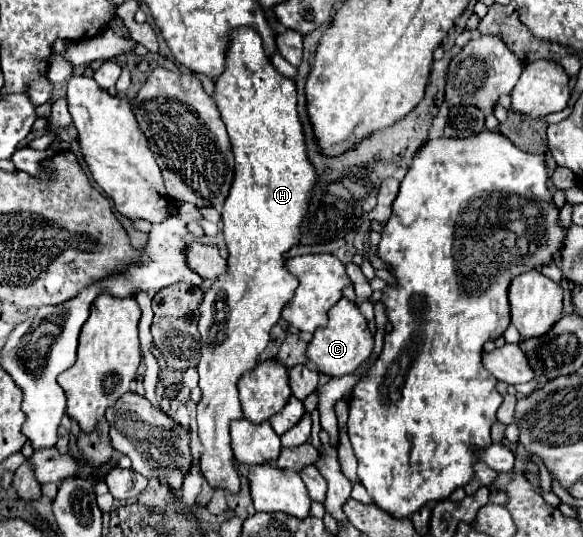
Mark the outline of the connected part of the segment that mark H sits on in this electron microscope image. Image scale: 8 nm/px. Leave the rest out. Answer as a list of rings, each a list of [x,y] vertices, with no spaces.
[[[241,27],[241,29],[235,29],[233,35],[231,35],[231,45],[229,45],[229,51],[227,51],[227,67],[223,71],[223,75],[217,79],[215,83],[215,103],[221,111],[221,117],[223,117],[223,123],[227,125],[227,131],[229,131],[229,139],[231,139],[231,149],[235,153],[235,179],[233,179],[233,185],[229,189],[229,195],[223,203],[223,233],[225,233],[225,243],[227,243],[227,251],[229,251],[229,257],[227,257],[227,269],[225,269],[225,275],[221,275],[221,279],[213,281],[211,287],[203,293],[203,301],[201,301],[201,307],[199,307],[199,313],[201,313],[201,319],[199,319],[199,333],[201,333],[201,359],[197,363],[197,371],[199,371],[199,389],[201,389],[201,401],[197,403],[197,425],[199,425],[199,439],[201,439],[201,445],[203,445],[203,451],[201,451],[201,473],[203,477],[207,479],[207,483],[213,487],[213,489],[223,489],[223,491],[229,491],[229,493],[239,493],[239,475],[235,471],[235,465],[233,465],[233,451],[231,451],[231,445],[229,445],[229,423],[233,419],[241,419],[243,417],[243,411],[241,411],[241,405],[239,405],[239,393],[237,393],[237,381],[241,379],[241,375],[245,371],[251,371],[255,365],[257,365],[257,357],[263,353],[263,349],[267,347],[269,343],[269,331],[271,327],[281,319],[281,311],[283,307],[289,305],[289,301],[293,299],[293,293],[299,285],[297,277],[291,275],[285,267],[285,253],[299,245],[299,239],[301,239],[301,221],[305,217],[305,213],[309,211],[309,201],[313,197],[313,187],[315,187],[315,167],[311,165],[307,153],[305,153],[305,135],[303,135],[303,125],[301,125],[301,119],[299,119],[299,113],[297,113],[297,91],[295,91],[295,83],[287,77],[283,77],[273,65],[271,61],[267,59],[265,51],[263,51],[263,41],[259,37],[259,33],[255,29],[249,29],[249,27]]]

